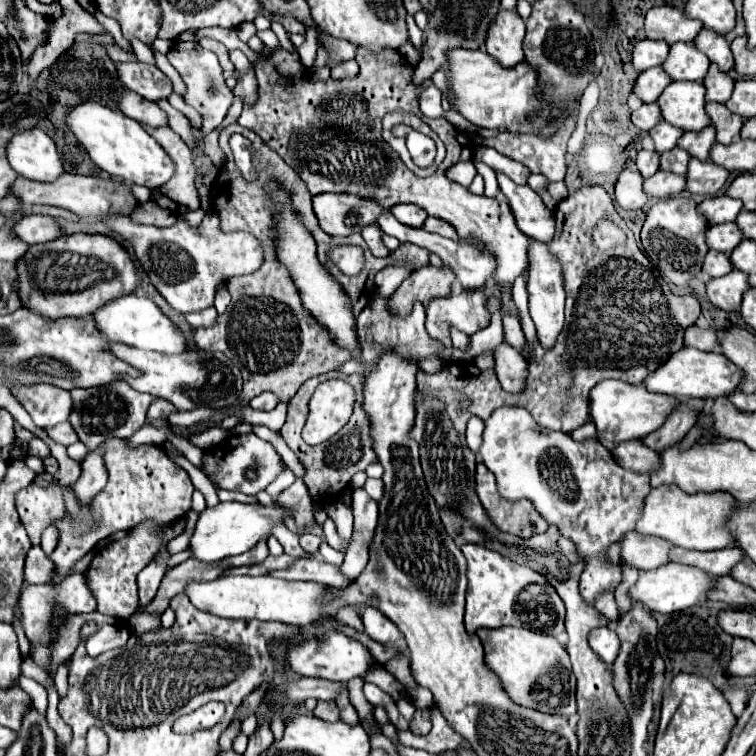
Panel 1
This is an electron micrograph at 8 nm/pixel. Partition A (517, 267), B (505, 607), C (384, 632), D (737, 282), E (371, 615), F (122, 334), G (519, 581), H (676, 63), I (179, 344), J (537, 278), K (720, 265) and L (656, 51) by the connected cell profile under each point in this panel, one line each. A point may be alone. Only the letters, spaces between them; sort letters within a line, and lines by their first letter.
A
B G
C E
D
F I
H
J
K
L

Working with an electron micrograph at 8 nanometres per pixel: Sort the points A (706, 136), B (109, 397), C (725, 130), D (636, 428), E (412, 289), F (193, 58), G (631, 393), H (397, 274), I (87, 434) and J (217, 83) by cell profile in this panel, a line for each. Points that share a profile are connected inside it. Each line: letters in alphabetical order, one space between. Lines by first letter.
A
B I
C
D G
E
F J
H

